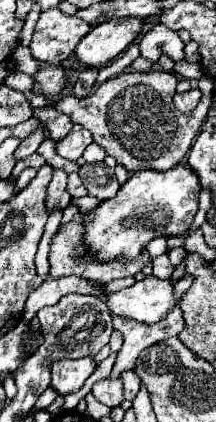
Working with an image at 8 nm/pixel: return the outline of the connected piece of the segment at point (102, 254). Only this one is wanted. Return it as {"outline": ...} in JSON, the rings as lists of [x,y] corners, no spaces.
{"outline":[[[176,165],[168,171],[134,171],[124,185],[120,185],[116,197],[100,201],[98,207],[84,213],[84,237],[86,253],[78,259],[88,261],[116,261],[136,259],[142,249],[160,235],[180,235],[192,223],[198,211],[200,183],[194,171],[186,165]]]}

